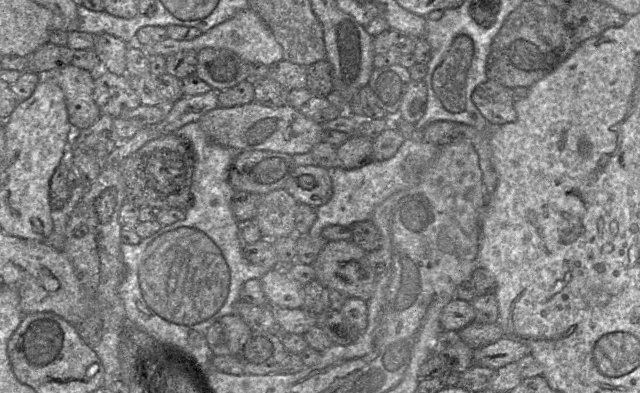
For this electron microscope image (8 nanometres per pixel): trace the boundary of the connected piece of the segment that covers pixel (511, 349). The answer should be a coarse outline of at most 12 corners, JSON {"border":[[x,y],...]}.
{"border":[[501,338],[474,349],[474,365],[500,369],[529,354],[518,341]]}

